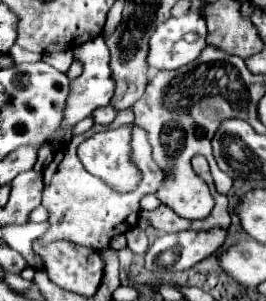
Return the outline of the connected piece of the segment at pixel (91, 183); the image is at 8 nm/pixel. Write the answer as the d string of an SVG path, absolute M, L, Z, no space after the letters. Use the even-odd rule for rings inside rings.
M130 109L122 111L122 113L116 115L116 119L110 125L94 125L90 131L68 141L64 147L60 147L56 151L52 163L44 169L42 205L48 211L48 231L38 241L42 245L44 243L50 245L58 239L66 239L66 241L78 243L82 247L92 247L92 249L108 247L110 237L126 233L126 229L132 229L138 223L140 199L144 195L156 191L160 187L162 179L164 179L164 173L152 161L152 149L150 149L146 135L144 135L144 129L140 129L134 123L134 115L132 115ZM124 125L132 127L132 155L136 157L136 161L138 161L136 165L142 171L142 183L136 187L136 191L132 191L128 195L118 195L106 183L100 183L100 179L96 179L94 175L88 175L88 171L84 171L84 167L82 167L82 163L76 155L76 149L84 139L88 139L88 135L108 131L108 129L118 129L118 127L124 127Z

